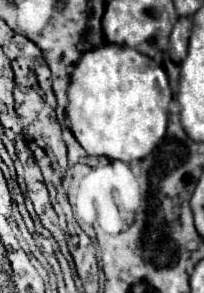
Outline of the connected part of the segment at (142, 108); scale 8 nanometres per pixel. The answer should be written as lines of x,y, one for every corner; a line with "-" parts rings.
103,45
83,53
81,61
75,65
71,73
71,85
67,91
69,105
67,105
67,119
69,129
81,147
89,155
103,155
109,159
119,161
135,161
147,157
167,129
167,105
171,103
172,92
164,68
151,57
123,45

